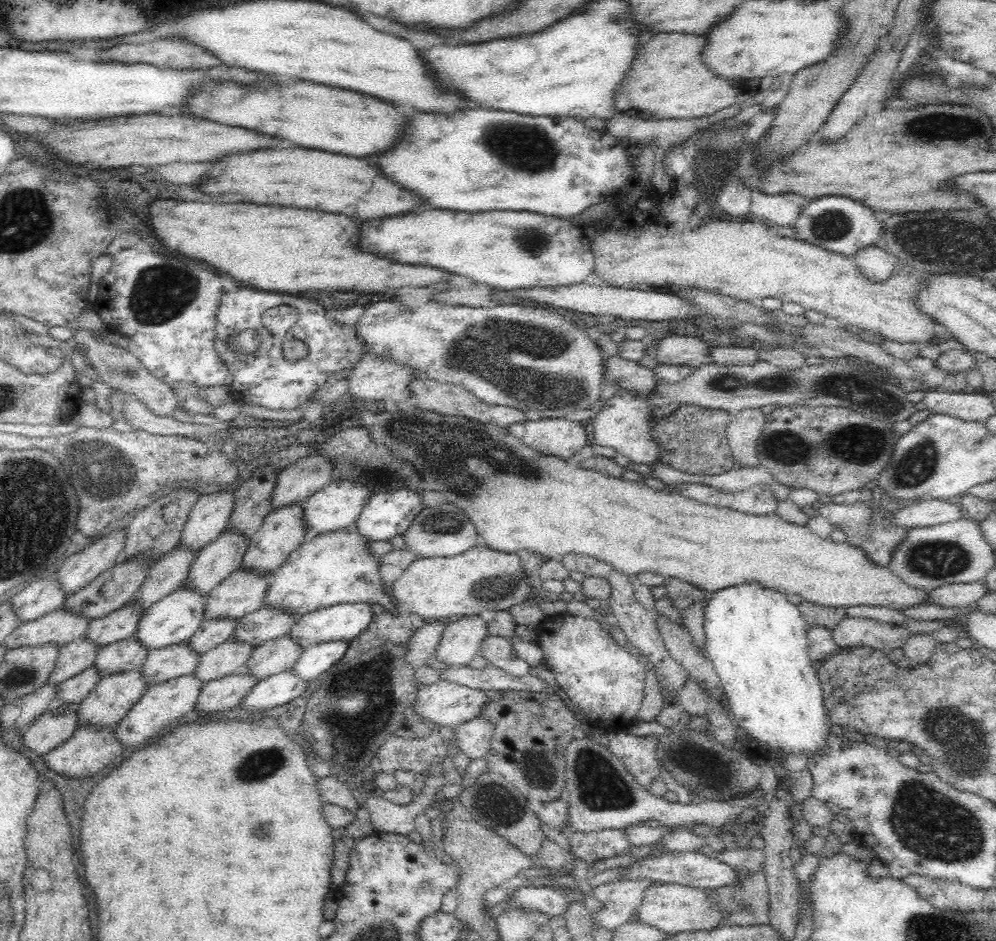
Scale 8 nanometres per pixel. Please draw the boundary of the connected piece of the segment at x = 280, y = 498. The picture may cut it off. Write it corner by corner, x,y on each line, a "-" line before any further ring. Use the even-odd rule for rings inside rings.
308,455
277,474
272,494
269,496
268,511
272,513
292,504
301,504
330,482
330,461
324,456

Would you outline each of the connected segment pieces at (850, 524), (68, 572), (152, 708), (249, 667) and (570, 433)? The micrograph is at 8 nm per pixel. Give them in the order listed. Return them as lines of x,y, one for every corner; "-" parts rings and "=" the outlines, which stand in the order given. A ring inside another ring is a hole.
860,500
854,504
836,504
831,503
818,503
815,506
817,514
824,517
832,526
840,525
841,530
846,535
846,545
860,549
866,559
874,566
887,566
892,556
892,550
896,548
896,544
902,542
902,538
906,536
908,529
896,527
890,523
891,514
883,517
882,512
878,516
872,514
869,503
861,503
=
126,530
98,538
83,548
72,550
69,557
55,570
56,583
63,594
70,595
92,583
105,570
117,564
117,557
126,540
=
178,676
174,680
168,680
164,684
156,684
146,688
144,694
138,699
138,702
127,712
127,715
115,726
114,738
120,744
123,750
135,748
136,746
146,746
151,741
158,738
158,733
172,725
179,718
188,714
195,707
198,691
202,688
204,682
190,676
=
287,634
264,643
252,650
248,660
236,670
237,674
249,674
260,681
291,669
303,652
302,647
294,644
=
546,417
536,421
526,419
511,424
506,431
542,454
569,461
586,445
586,431
580,422
562,417

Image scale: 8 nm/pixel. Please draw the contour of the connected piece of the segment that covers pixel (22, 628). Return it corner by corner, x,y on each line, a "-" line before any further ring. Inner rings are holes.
58,608
42,618
20,624
7,636
3,646
8,651
47,644
58,644
58,647
61,647
81,638
89,622
89,618
82,618

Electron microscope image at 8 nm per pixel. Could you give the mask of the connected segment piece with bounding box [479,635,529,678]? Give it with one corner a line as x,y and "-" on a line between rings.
486,635
482,639
479,648
479,655
488,660
492,666
520,678
529,674
529,666
514,660
512,653
511,640
509,638
500,638
499,636

